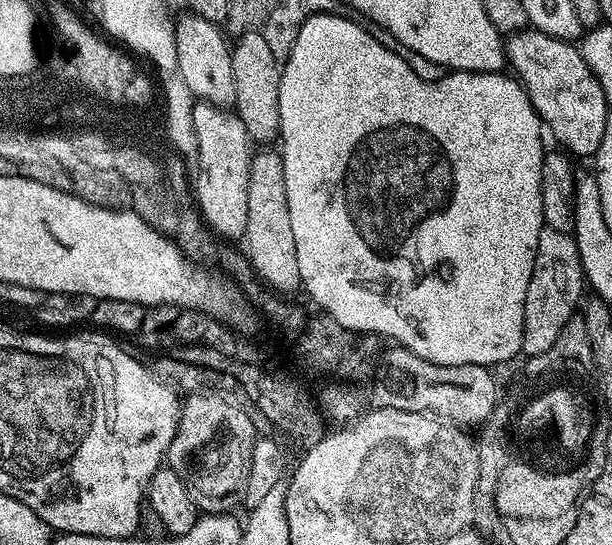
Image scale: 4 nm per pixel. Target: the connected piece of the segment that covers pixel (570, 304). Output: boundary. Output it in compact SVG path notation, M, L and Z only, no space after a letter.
M542 228L540 239L536 239L536 259L532 263L532 279L528 279L528 295L522 312L522 353L527 358L545 358L571 317L579 312L584 301L582 289L584 293L580 251L573 236Z

